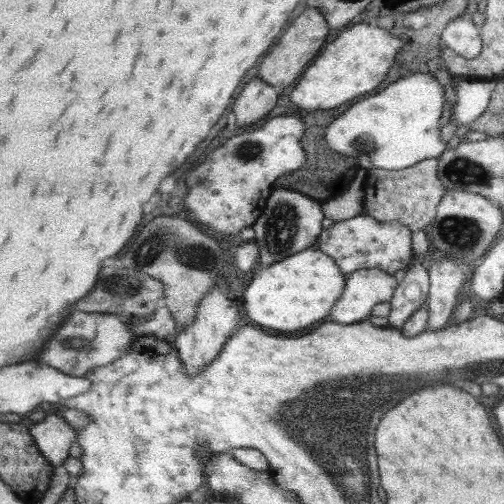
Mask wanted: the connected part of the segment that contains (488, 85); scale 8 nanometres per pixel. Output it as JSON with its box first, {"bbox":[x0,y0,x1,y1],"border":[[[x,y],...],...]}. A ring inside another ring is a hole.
{"bbox":[450,79,496,128],"border":[[[459,79],[455,82],[456,101],[452,106],[450,121],[456,128],[473,122],[485,110],[496,81]]]}

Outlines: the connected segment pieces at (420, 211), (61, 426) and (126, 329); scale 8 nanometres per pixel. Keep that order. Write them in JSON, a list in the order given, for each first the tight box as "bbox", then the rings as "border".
[{"bbox":[362,159,445,232],"border":[[[423,159],[399,170],[366,169],[363,187],[362,210],[377,221],[396,220],[404,224],[410,232],[422,230],[434,219],[437,203],[444,195],[445,188],[436,177],[437,159]]]},{"bbox":[24,411,78,468],"border":[[[50,411],[42,421],[24,420],[39,450],[54,468],[66,463],[74,442],[78,442],[75,430],[58,412]]]},{"bbox":[39,310,139,378],"border":[[[73,310],[63,326],[59,327],[57,334],[51,337],[51,342],[46,344],[39,361],[64,371],[65,374],[85,378],[89,371],[115,362],[132,348],[139,333],[133,332],[130,321],[111,313]]]}]

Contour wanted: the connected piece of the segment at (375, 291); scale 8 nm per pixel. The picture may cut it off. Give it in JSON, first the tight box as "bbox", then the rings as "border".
{"bbox":[329,269,396,324],"border":[[[361,269],[345,275],[343,292],[329,309],[329,320],[341,324],[366,320],[373,306],[390,303],[396,285],[391,275],[377,269]]]}

